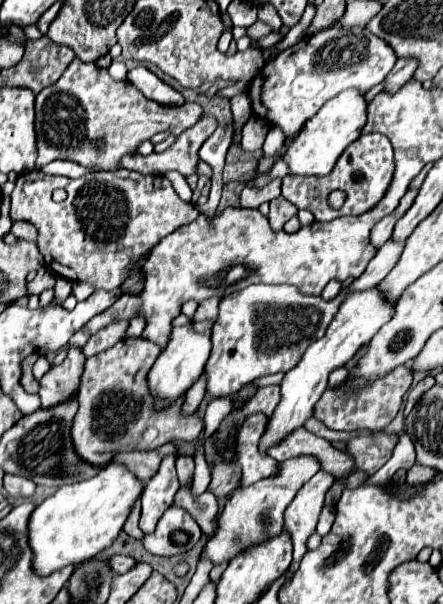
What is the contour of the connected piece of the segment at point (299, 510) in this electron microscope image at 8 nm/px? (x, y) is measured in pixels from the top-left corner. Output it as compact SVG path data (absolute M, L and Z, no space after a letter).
M318 471L308 483L302 485L302 489L296 493L294 501L288 505L284 513L284 529L292 539L294 547L294 561L288 577L298 569L298 563L302 555L308 551L306 541L316 531L316 523L320 517L320 511L324 507L324 495L334 483L334 475L326 471Z

